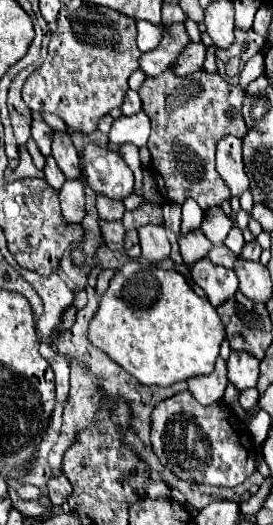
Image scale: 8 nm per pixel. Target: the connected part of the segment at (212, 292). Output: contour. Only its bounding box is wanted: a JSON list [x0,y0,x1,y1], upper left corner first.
[189,258,239,308]

